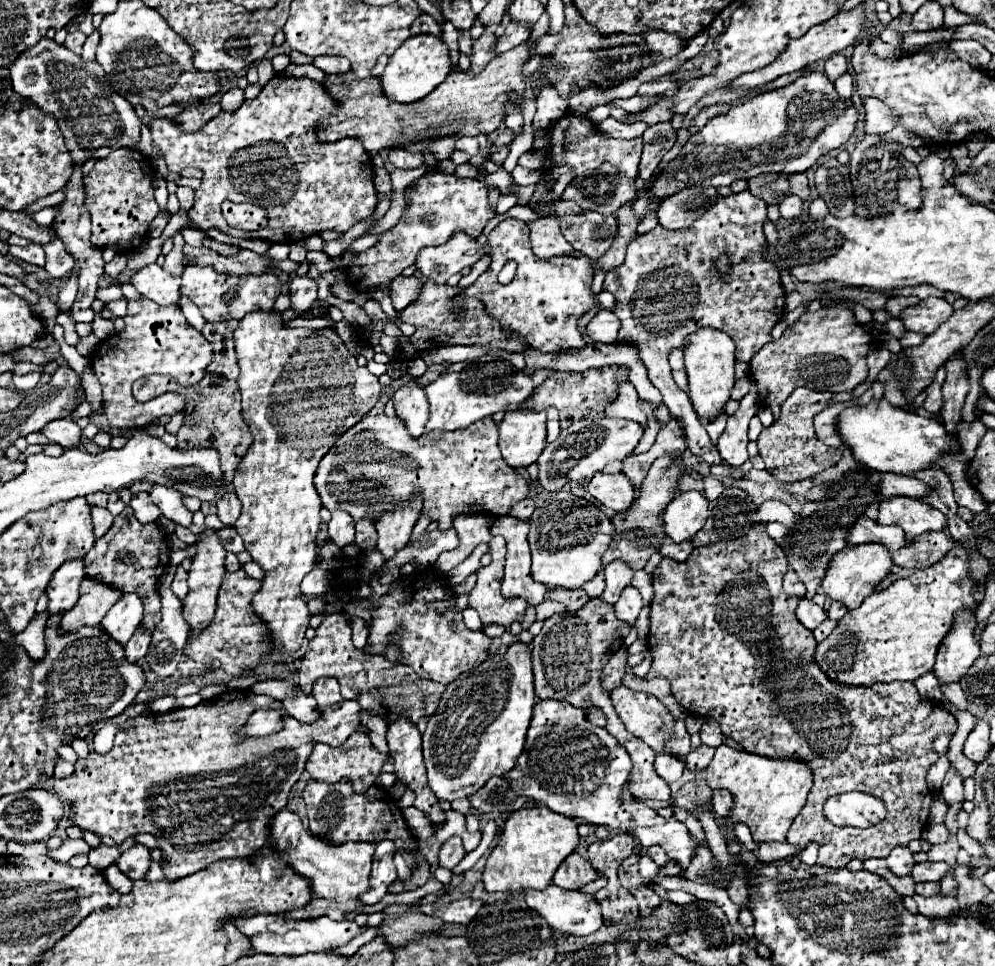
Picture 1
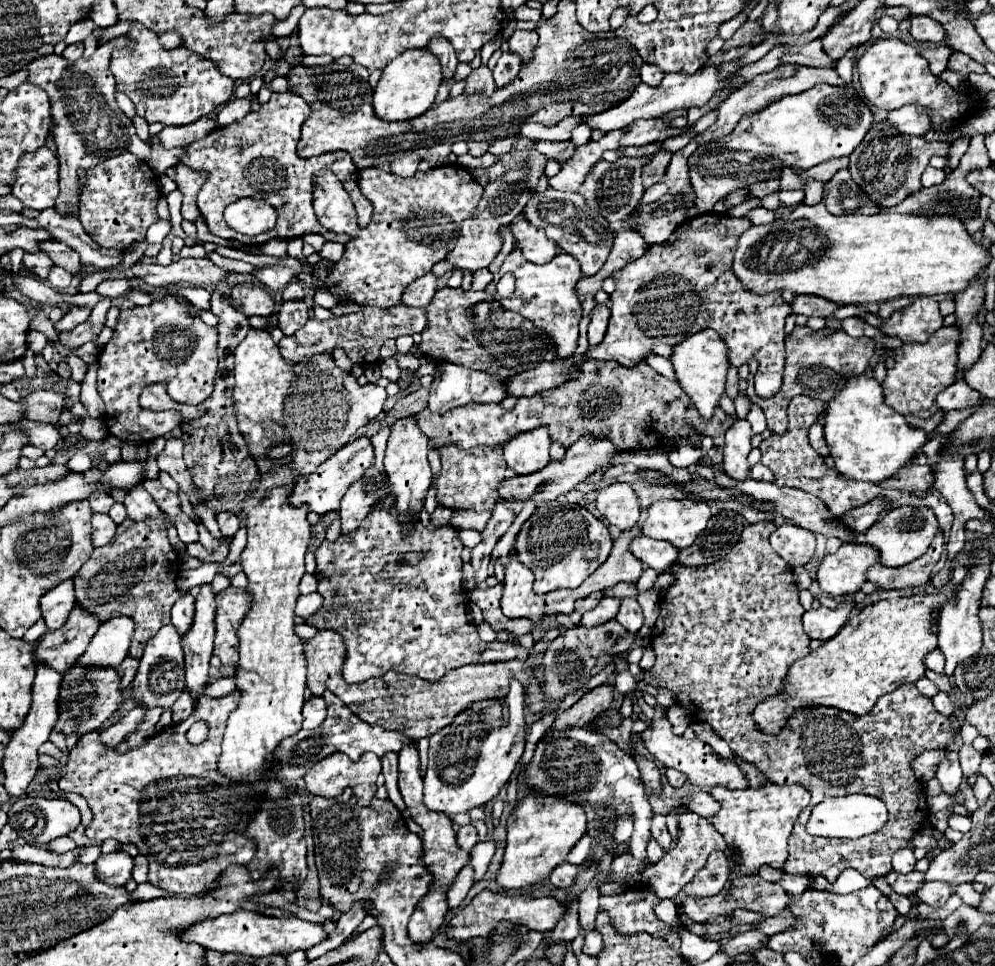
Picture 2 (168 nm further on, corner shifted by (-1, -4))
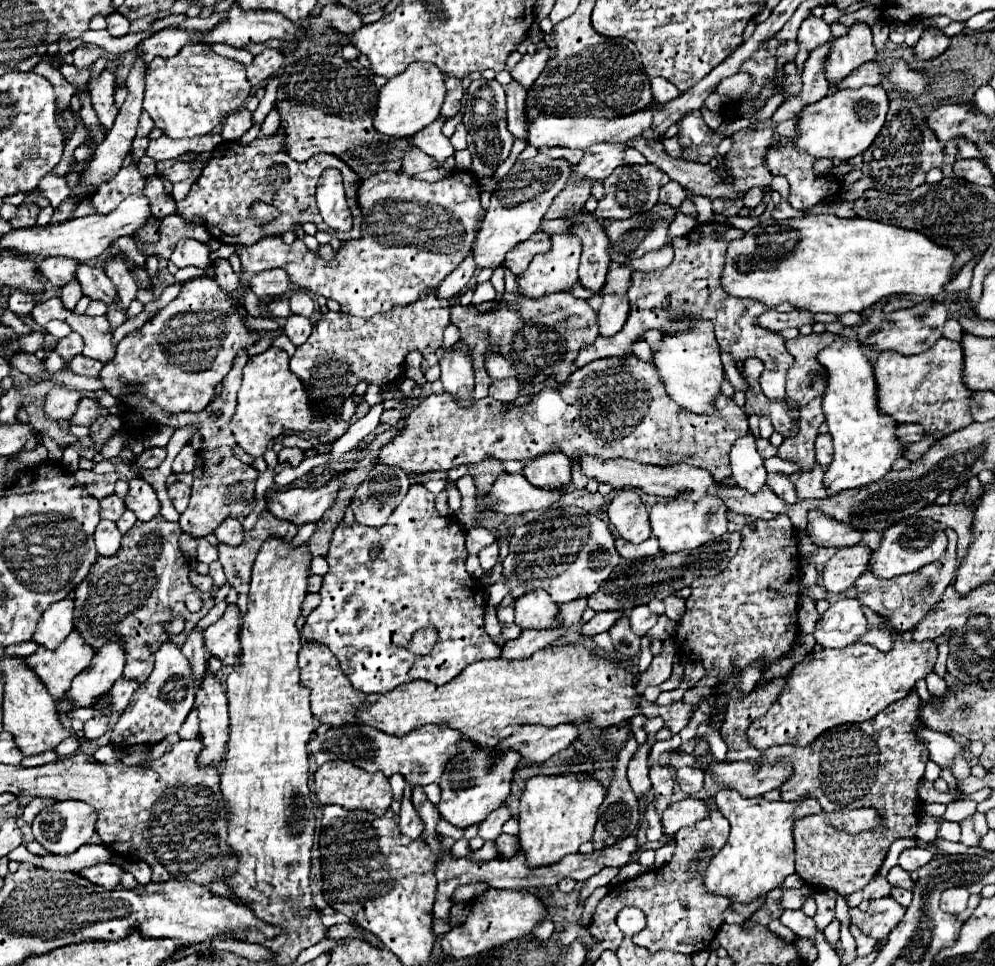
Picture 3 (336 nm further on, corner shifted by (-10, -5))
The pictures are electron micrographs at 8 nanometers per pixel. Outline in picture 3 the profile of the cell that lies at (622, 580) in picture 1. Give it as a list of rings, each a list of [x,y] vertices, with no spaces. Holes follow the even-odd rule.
[[[610,610],[610,612],[596,612],[596,616],[582,624],[582,634],[584,636],[594,636],[594,634],[600,634],[600,632],[608,632],[608,628],[624,616],[624,610]]]

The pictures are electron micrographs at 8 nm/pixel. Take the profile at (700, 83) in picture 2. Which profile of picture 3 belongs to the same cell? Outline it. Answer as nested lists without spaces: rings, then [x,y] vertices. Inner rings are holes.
[[[652,102],[650,106],[636,110],[626,116],[616,116],[616,118],[558,118],[558,116],[540,116],[536,122],[532,122],[528,130],[528,144],[542,148],[542,146],[568,146],[568,148],[582,148],[586,150],[588,146],[596,142],[626,142],[630,138],[638,138],[644,130],[652,126],[652,118],[656,112],[664,110],[664,104]]]

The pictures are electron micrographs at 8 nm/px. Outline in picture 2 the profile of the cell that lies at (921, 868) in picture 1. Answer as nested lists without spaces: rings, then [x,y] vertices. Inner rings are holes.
[[[891,871],[891,873],[887,873],[885,879],[891,885],[891,889],[899,895],[911,895],[923,885],[923,873],[919,873],[919,871],[911,871],[907,875],[899,875],[899,873]]]

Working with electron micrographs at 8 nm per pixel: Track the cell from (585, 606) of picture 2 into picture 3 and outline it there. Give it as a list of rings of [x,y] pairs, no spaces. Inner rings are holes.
[[[726,532],[720,536],[720,540],[712,540],[688,554],[664,554],[656,558],[638,558],[638,560],[622,560],[616,570],[610,574],[610,578],[602,584],[602,588],[588,596],[588,608],[600,612],[600,610],[630,610],[638,604],[648,604],[652,598],[664,598],[668,594],[674,594],[678,588],[690,586],[694,578],[698,576],[716,576],[720,570],[726,568],[726,564],[734,558],[736,550],[740,546],[740,534],[738,532]]]

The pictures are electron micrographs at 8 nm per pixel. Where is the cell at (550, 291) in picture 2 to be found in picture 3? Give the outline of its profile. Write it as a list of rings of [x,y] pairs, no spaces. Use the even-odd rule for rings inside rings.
[[[568,232],[564,234],[552,234],[552,248],[548,254],[534,256],[534,260],[528,264],[528,268],[516,276],[518,282],[518,294],[540,300],[542,296],[570,290],[578,282],[578,264],[580,264],[580,240]]]

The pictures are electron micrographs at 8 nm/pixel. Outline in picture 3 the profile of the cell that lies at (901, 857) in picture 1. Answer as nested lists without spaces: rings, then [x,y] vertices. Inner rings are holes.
[[[910,848],[910,850],[904,850],[904,852],[900,854],[898,864],[900,864],[900,868],[904,868],[906,872],[916,872],[916,870],[922,868],[924,864],[928,864],[934,854],[936,854],[936,852],[930,852],[930,850],[924,850],[924,848]]]

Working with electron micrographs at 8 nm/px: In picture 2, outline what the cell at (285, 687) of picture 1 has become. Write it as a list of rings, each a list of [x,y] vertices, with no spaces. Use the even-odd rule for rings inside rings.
[[[311,697],[305,707],[303,707],[303,729],[317,729],[327,715],[327,705],[323,701],[323,697]]]

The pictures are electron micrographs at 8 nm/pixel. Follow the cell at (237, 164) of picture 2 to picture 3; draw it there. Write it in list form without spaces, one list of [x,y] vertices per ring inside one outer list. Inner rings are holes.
[[[280,128],[270,136],[256,138],[250,144],[224,140],[220,146],[216,146],[216,150],[212,150],[210,160],[206,162],[200,178],[192,184],[188,198],[176,204],[178,214],[188,218],[190,222],[194,220],[194,216],[204,218],[206,230],[222,244],[252,244],[264,236],[282,236],[288,230],[296,230],[296,226],[302,226],[304,222],[312,222],[318,226],[318,230],[328,232],[328,226],[324,226],[322,216],[316,208],[314,192],[320,174],[332,166],[342,172],[346,186],[346,200],[354,214],[354,230],[348,234],[348,238],[350,240],[360,238],[362,210],[358,206],[358,186],[360,186],[358,174],[352,168],[348,168],[346,162],[327,153],[318,153],[308,162],[300,164],[294,158],[290,158],[290,154],[286,152],[284,140],[286,140],[284,128]],[[256,200],[276,206],[280,210],[280,218],[264,226],[256,226],[250,220],[250,204]]]

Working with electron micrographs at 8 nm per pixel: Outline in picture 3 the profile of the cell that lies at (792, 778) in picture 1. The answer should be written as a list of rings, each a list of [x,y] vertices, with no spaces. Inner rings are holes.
[[[722,788],[714,796],[716,808],[730,822],[730,836],[724,848],[712,856],[704,874],[704,884],[710,892],[728,896],[738,902],[750,902],[760,894],[780,886],[788,874],[794,872],[794,824],[802,818],[820,812],[820,804],[812,798],[804,800],[732,800],[732,790]]]

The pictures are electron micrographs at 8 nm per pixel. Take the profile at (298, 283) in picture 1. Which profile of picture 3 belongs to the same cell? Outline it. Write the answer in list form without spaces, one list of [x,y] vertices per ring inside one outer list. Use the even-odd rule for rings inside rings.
[[[290,314],[290,316],[286,318],[284,334],[286,334],[296,346],[300,346],[300,344],[304,344],[304,342],[308,340],[310,330],[312,330],[312,322],[310,322],[310,318],[306,318],[306,316],[298,316],[298,314]]]

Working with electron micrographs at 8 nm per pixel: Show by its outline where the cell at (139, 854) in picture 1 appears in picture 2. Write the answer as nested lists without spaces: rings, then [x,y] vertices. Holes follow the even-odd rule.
[[[123,851],[101,855],[95,861],[95,875],[107,885],[125,885],[131,879],[133,871],[133,857]]]

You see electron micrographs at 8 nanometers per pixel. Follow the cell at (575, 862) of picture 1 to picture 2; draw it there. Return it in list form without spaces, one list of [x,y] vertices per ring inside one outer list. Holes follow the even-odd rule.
[[[563,863],[559,865],[551,875],[551,883],[557,887],[557,889],[569,889],[575,879],[577,879],[577,873],[579,873],[579,867],[577,865],[571,865],[571,863]]]

